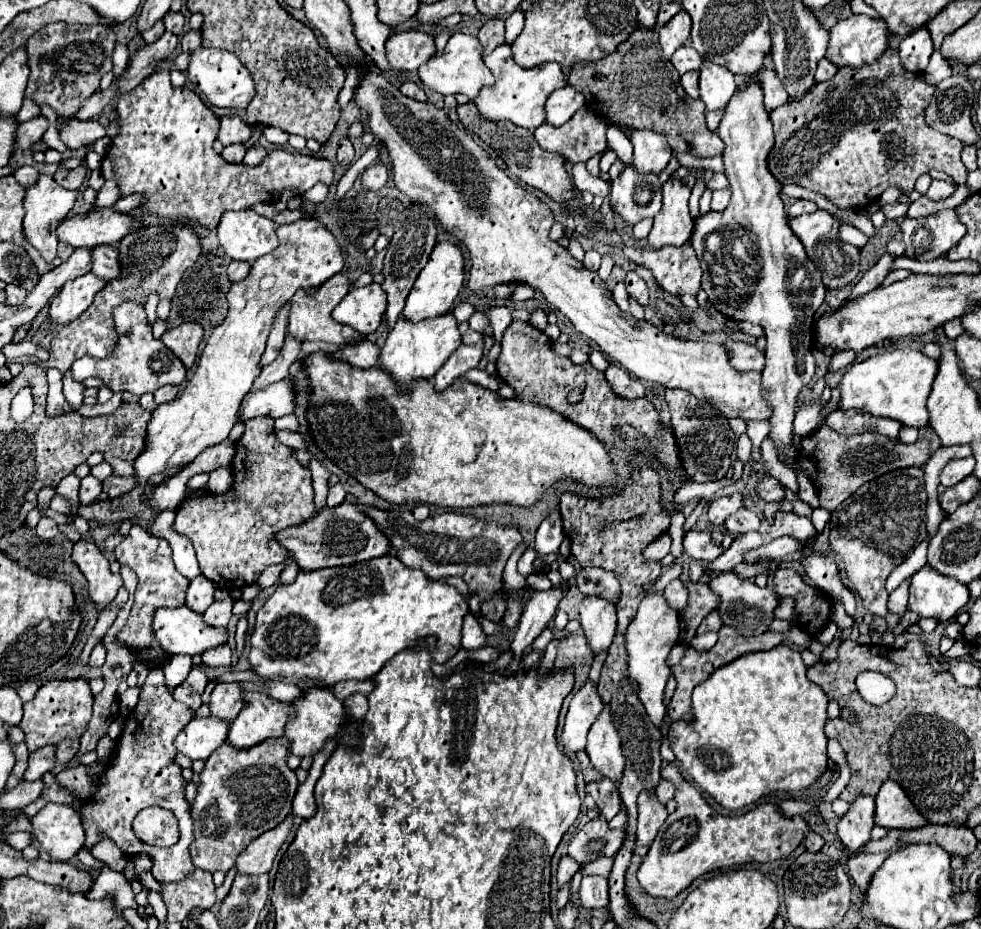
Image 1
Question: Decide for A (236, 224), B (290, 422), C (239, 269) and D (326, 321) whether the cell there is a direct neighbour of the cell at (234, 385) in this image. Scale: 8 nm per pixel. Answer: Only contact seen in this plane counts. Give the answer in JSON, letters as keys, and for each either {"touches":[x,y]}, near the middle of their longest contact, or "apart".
{"A":{"touches":[274,249]},"B":"apart","C":{"touches":[244,277]},"D":{"touches":[325,282]}}

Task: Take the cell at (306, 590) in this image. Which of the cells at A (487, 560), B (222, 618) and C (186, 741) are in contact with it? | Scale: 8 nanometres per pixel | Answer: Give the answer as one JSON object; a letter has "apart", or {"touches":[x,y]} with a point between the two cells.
{"A":{"touches":[415,568]},"B":"apart","C":"apart"}

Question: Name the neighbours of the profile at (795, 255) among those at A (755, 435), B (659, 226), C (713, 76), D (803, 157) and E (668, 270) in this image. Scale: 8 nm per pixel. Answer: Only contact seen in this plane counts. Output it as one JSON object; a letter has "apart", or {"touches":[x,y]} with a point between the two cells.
{"A":{"touches":[770,428]},"B":{"touches":[692,231]},"C":{"touches":[730,99]},"D":{"touches":[769,151]},"E":{"touches":[698,262]}}

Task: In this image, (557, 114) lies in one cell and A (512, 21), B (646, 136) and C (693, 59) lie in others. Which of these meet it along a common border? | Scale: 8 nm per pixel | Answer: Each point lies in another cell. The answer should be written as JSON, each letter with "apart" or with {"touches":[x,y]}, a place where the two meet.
{"A":"apart","B":"apart","C":"apart"}

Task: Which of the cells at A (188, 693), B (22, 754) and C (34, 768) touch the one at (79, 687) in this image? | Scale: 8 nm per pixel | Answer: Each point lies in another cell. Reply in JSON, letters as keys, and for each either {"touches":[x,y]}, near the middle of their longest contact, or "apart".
{"A":"apart","B":{"touches":[27,747]},"C":{"touches":[44,746]}}

